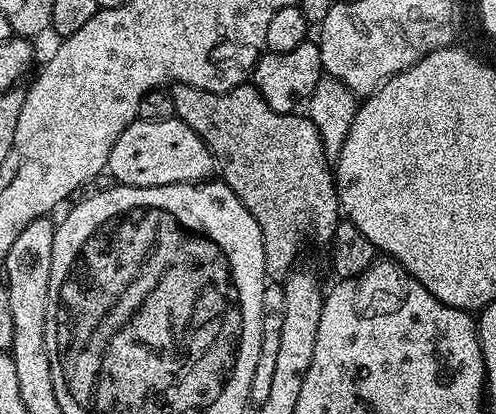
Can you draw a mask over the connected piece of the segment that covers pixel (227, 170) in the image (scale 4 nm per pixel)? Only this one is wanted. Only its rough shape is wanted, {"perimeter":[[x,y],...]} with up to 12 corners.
{"perimeter":[[251,82],[170,85],[261,226],[272,281],[330,245],[335,173],[306,114]]}

